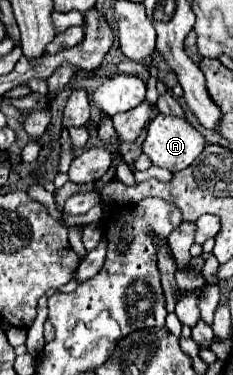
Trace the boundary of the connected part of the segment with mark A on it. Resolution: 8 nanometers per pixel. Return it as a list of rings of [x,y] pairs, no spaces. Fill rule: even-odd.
[[[157,115],[147,127],[141,151],[153,161],[153,165],[175,173],[189,167],[203,147],[203,135],[193,129],[187,119]]]

